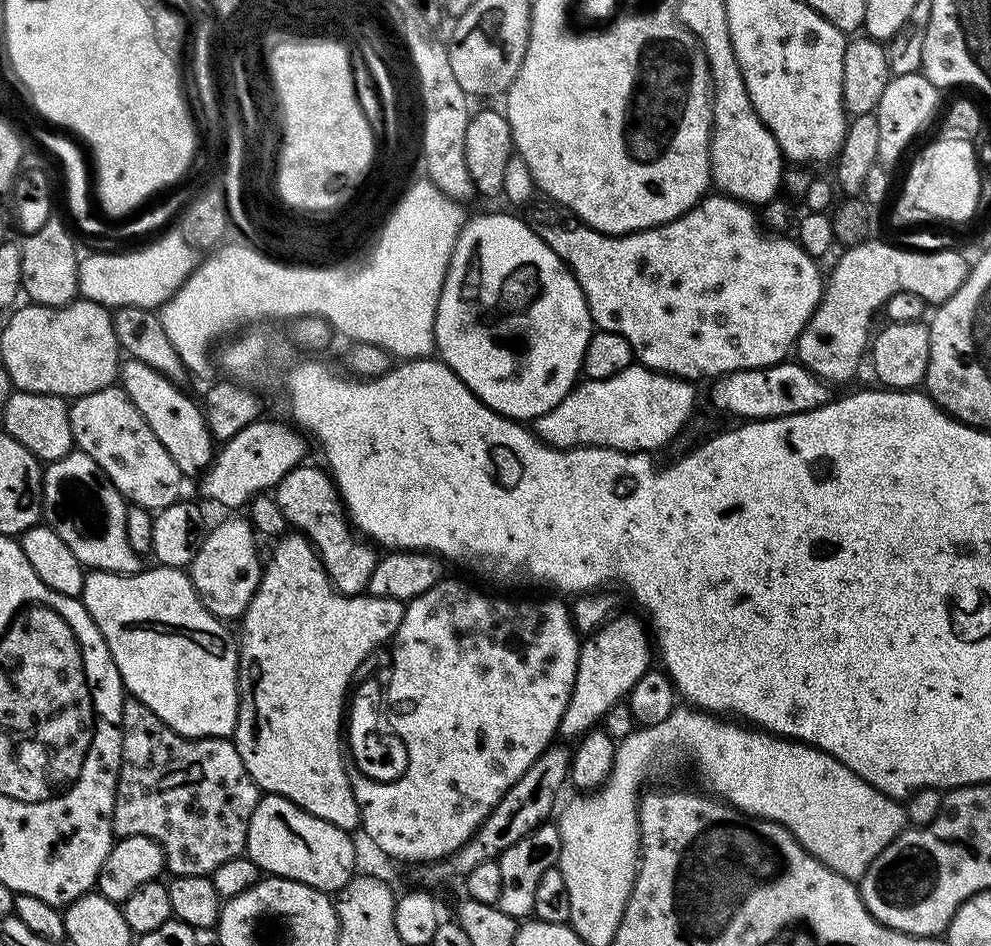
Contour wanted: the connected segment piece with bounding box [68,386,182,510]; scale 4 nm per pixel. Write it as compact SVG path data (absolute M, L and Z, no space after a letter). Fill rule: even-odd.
M113 386L98 390L94 394L77 396L71 401L68 413L70 414L73 445L90 458L94 458L94 462L98 462L98 466L104 471L105 478L124 495L124 499L129 505L159 510L175 504L181 499L182 474L178 470L178 466L174 466L174 458L170 458L170 454L166 454L166 446L162 446L162 442L158 442L158 438L154 438L154 430L150 430L150 426L146 426L146 418L142 418L142 414L138 414L134 402L130 402L130 398L125 394L123 388Z

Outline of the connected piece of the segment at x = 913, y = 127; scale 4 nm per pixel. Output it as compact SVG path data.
M923 71L914 74L892 76L874 113L878 122L878 161L885 166L893 166L908 148L908 143L936 116L940 104L941 89L924 77Z

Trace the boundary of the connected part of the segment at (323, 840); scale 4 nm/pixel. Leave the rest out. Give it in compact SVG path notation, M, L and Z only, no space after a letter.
M264 794L261 795L258 806L254 806L254 814L250 818L246 855L259 866L261 873L268 876L281 876L287 880L302 882L319 892L335 894L351 882L357 871L356 844L351 840L352 838L338 826L302 810L294 802L281 796Z

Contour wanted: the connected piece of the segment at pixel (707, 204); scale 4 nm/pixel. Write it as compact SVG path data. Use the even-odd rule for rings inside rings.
M723 194L705 195L686 214L682 214L677 220L668 224L660 224L657 228L646 228L643 232L629 232L627 234L609 234L599 232L584 221L577 218L573 212L561 208L555 202L544 202L541 208L533 207L532 213L526 216L527 223L532 229L558 254L560 261L572 271L572 276L578 282L582 294L586 298L586 306L592 315L593 325L599 331L622 334L626 342L630 342L630 350L633 357L644 367L654 372L664 372L667 376L679 376L681 380L697 382L696 380L708 380L726 376L730 372L741 372L751 368L768 368L772 364L779 364L785 359L784 356L793 351L796 339L799 338L801 330L808 325L810 318L815 314L824 297L824 285L826 283L825 273L820 273L817 257L812 256L791 235L773 234L762 227L757 213L749 205L741 200L735 200L732 196Z

